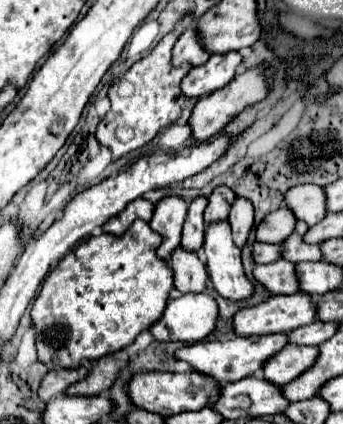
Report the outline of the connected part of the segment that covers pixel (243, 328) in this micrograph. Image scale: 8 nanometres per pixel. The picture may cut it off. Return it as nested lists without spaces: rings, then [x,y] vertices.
[[[307,292],[271,296],[267,302],[243,308],[235,314],[233,326],[239,336],[293,332],[317,320],[317,308]]]

